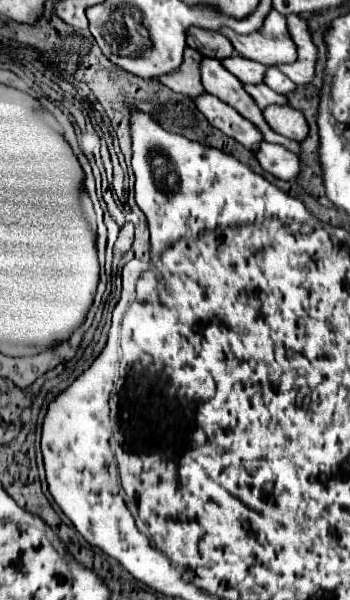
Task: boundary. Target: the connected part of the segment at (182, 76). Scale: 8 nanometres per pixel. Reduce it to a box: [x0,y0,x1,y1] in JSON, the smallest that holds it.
[159,47,205,99]

